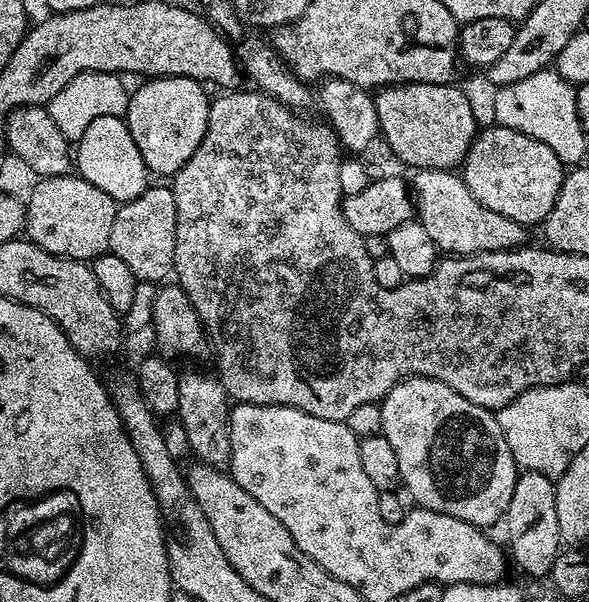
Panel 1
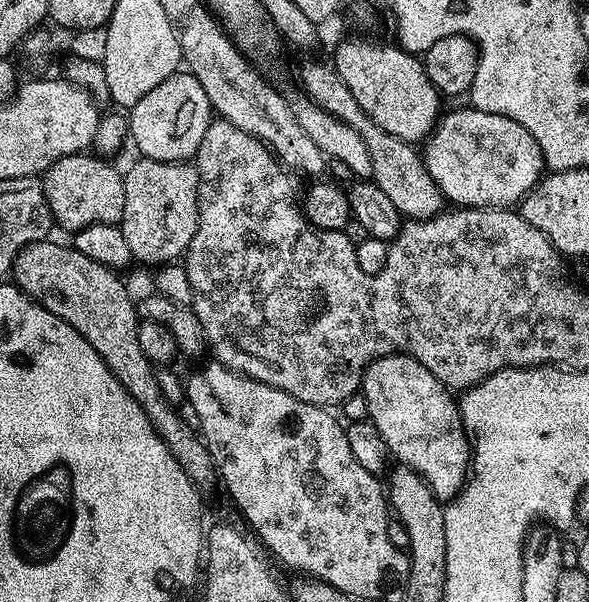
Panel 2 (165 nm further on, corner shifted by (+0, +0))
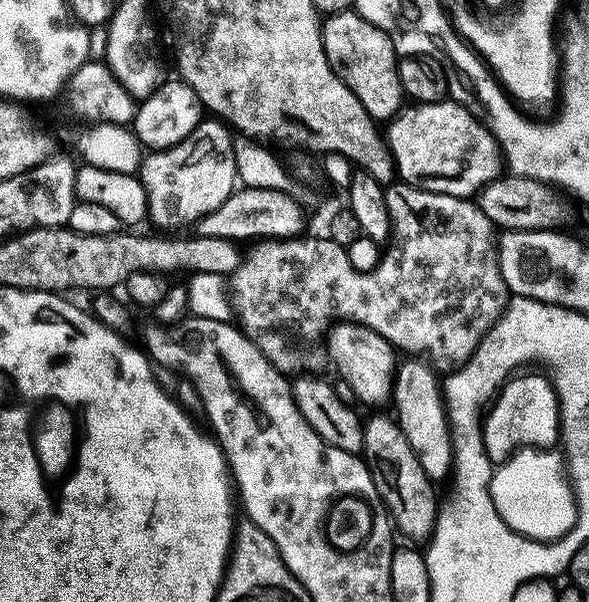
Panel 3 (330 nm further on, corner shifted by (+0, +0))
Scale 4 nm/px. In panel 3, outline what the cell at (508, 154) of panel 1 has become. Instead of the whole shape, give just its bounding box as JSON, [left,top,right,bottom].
[386,98,502,198]

